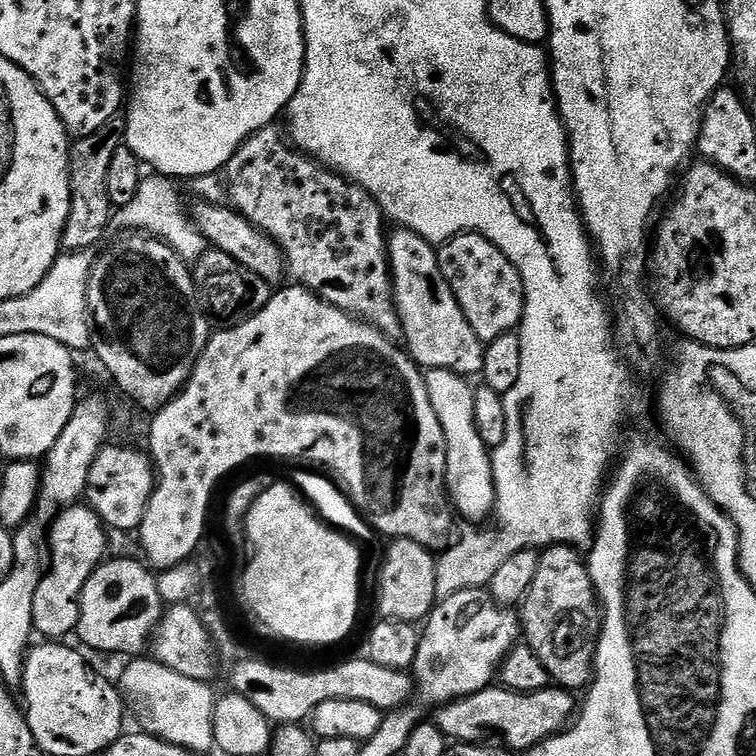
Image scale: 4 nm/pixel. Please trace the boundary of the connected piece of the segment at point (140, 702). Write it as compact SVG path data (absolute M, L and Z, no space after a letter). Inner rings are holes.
M132 658L124 668L118 681L118 688L123 699L136 707L140 715L143 731L151 736L162 738L174 746L182 746L189 754L213 751L214 722L212 715L216 709L217 697L207 683L194 678L185 678L182 674L170 670L170 666L162 666L151 658Z

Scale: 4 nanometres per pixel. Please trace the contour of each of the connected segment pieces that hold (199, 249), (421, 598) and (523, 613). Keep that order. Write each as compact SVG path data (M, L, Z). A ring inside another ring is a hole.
M152 174L141 179L138 186L138 194L134 194L134 199L126 202L126 206L115 209L114 224L120 230L135 230L140 234L155 236L158 240L163 240L170 245L177 254L186 262L194 262L206 250L204 235L198 231L192 222L192 217L186 211L184 204L180 201L180 192L175 188L171 179L159 174Z
M393 539L384 556L384 565L380 568L380 593L376 604L380 607L380 616L385 620L401 620L407 624L416 624L428 619L432 609L438 603L436 594L436 561L431 548L422 546L413 540Z
M553 544L540 552L540 561L538 562L538 574L534 574L534 582L530 582L530 590L526 594L524 603L519 609L518 615L522 625L522 636L529 648L534 650L534 654L542 662L542 666L546 666L549 681L555 682L561 688L569 690L587 689L590 681L594 676L594 661L596 658L596 643L600 641L600 621L602 619L602 609L596 599L596 590L592 586L592 579L588 573L587 563L583 559L580 560L575 556L573 549L566 544Z

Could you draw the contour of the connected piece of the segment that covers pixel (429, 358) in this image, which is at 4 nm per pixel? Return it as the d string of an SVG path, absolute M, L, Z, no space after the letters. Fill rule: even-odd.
M397 227L395 231L386 240L388 268L392 272L392 293L400 315L402 340L408 343L408 355L424 370L437 368L465 378L479 377L484 371L486 344L476 337L446 278L442 278L437 249L409 228Z

